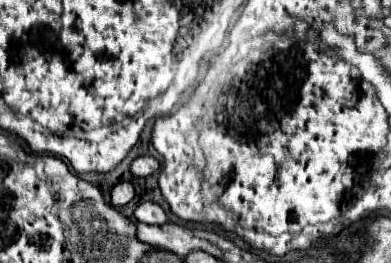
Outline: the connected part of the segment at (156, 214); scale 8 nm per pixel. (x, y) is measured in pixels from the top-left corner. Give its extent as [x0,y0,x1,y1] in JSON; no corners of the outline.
[133,202,167,226]

